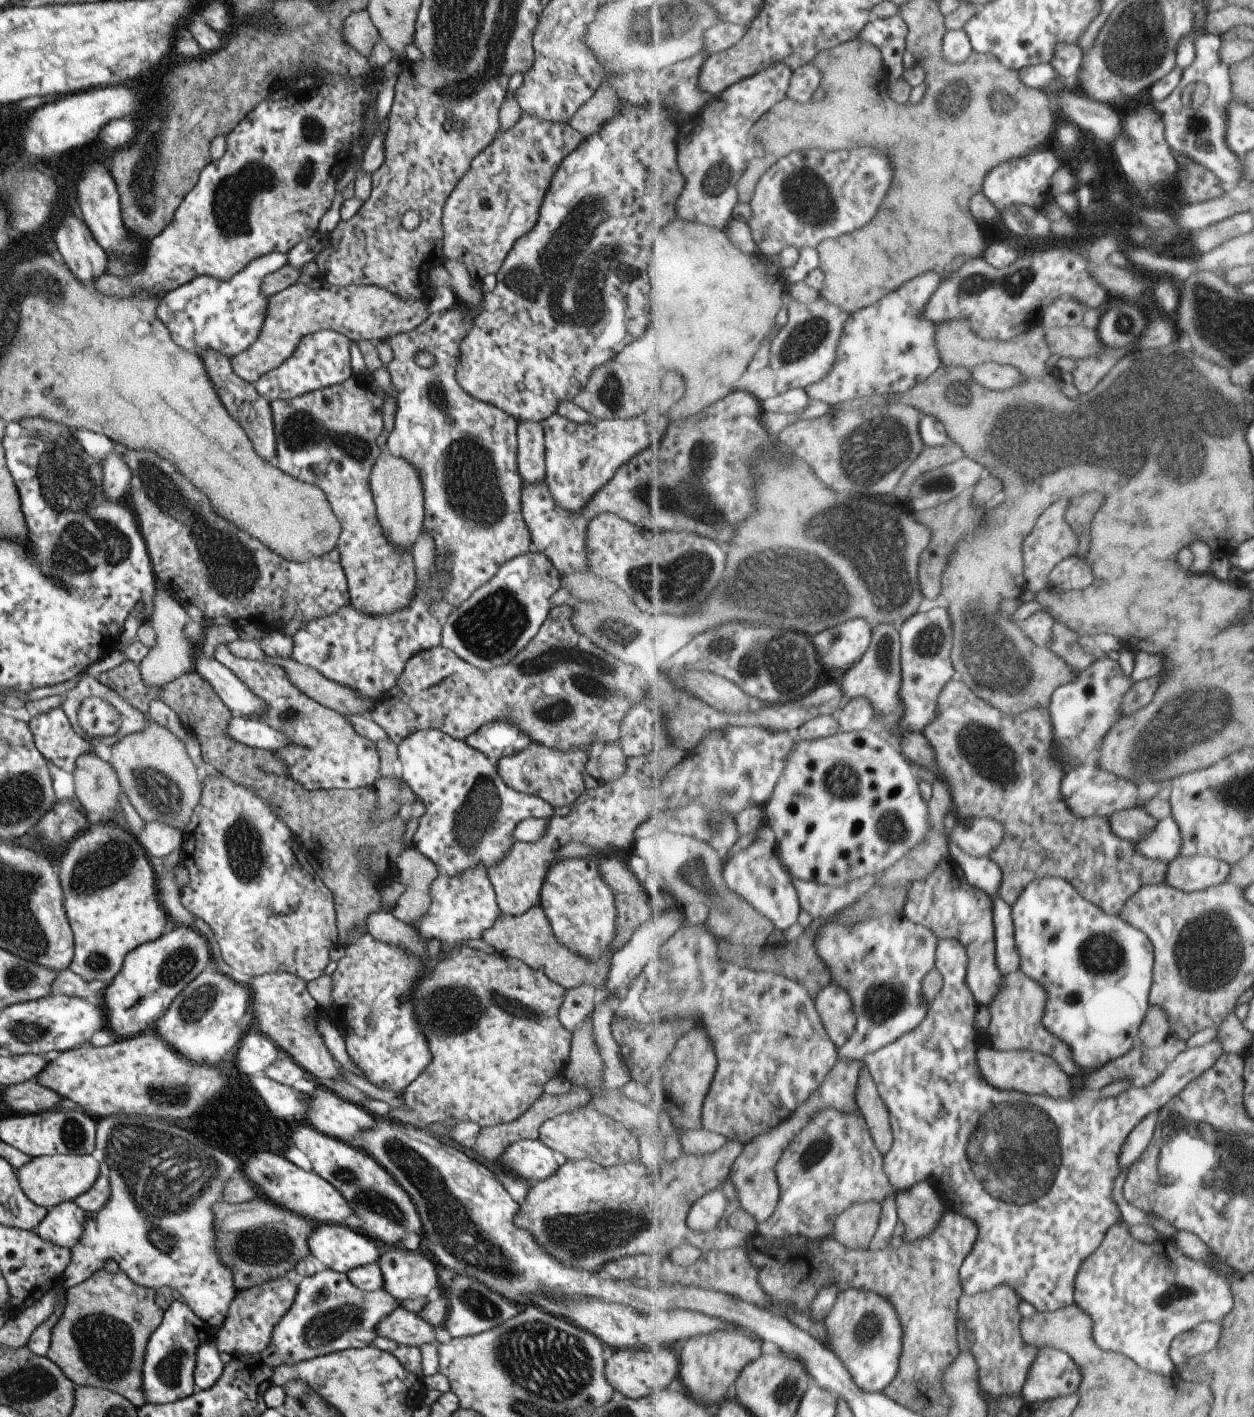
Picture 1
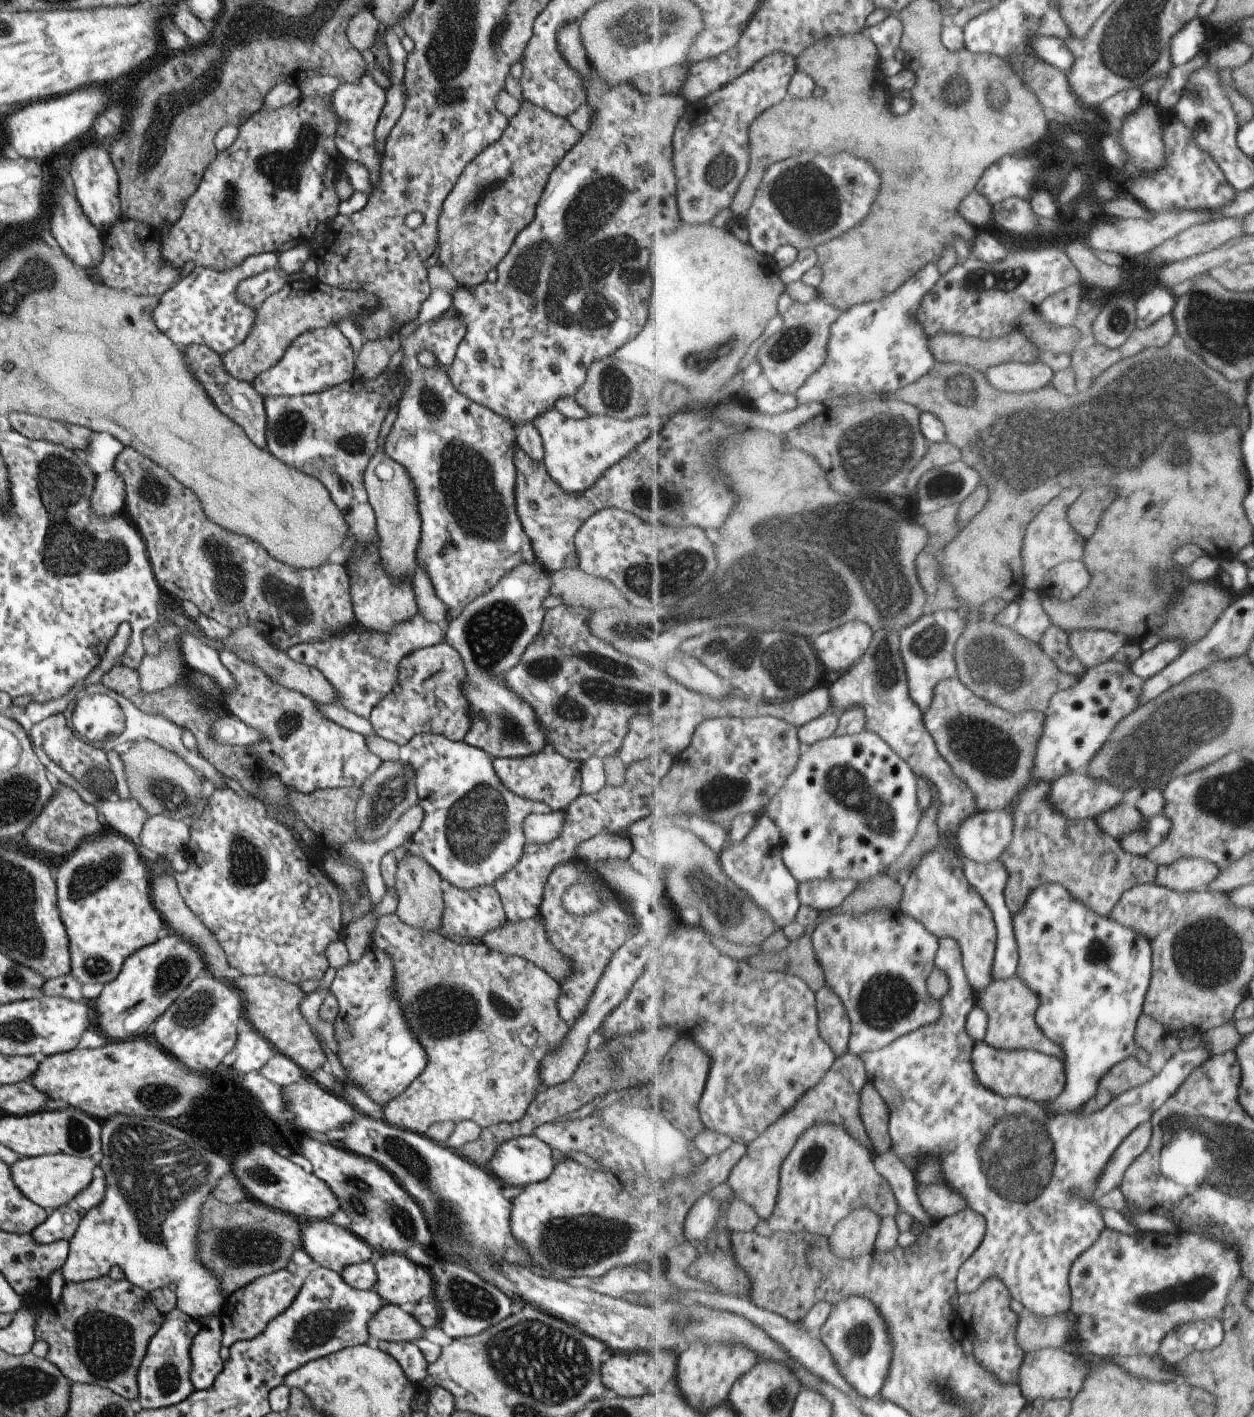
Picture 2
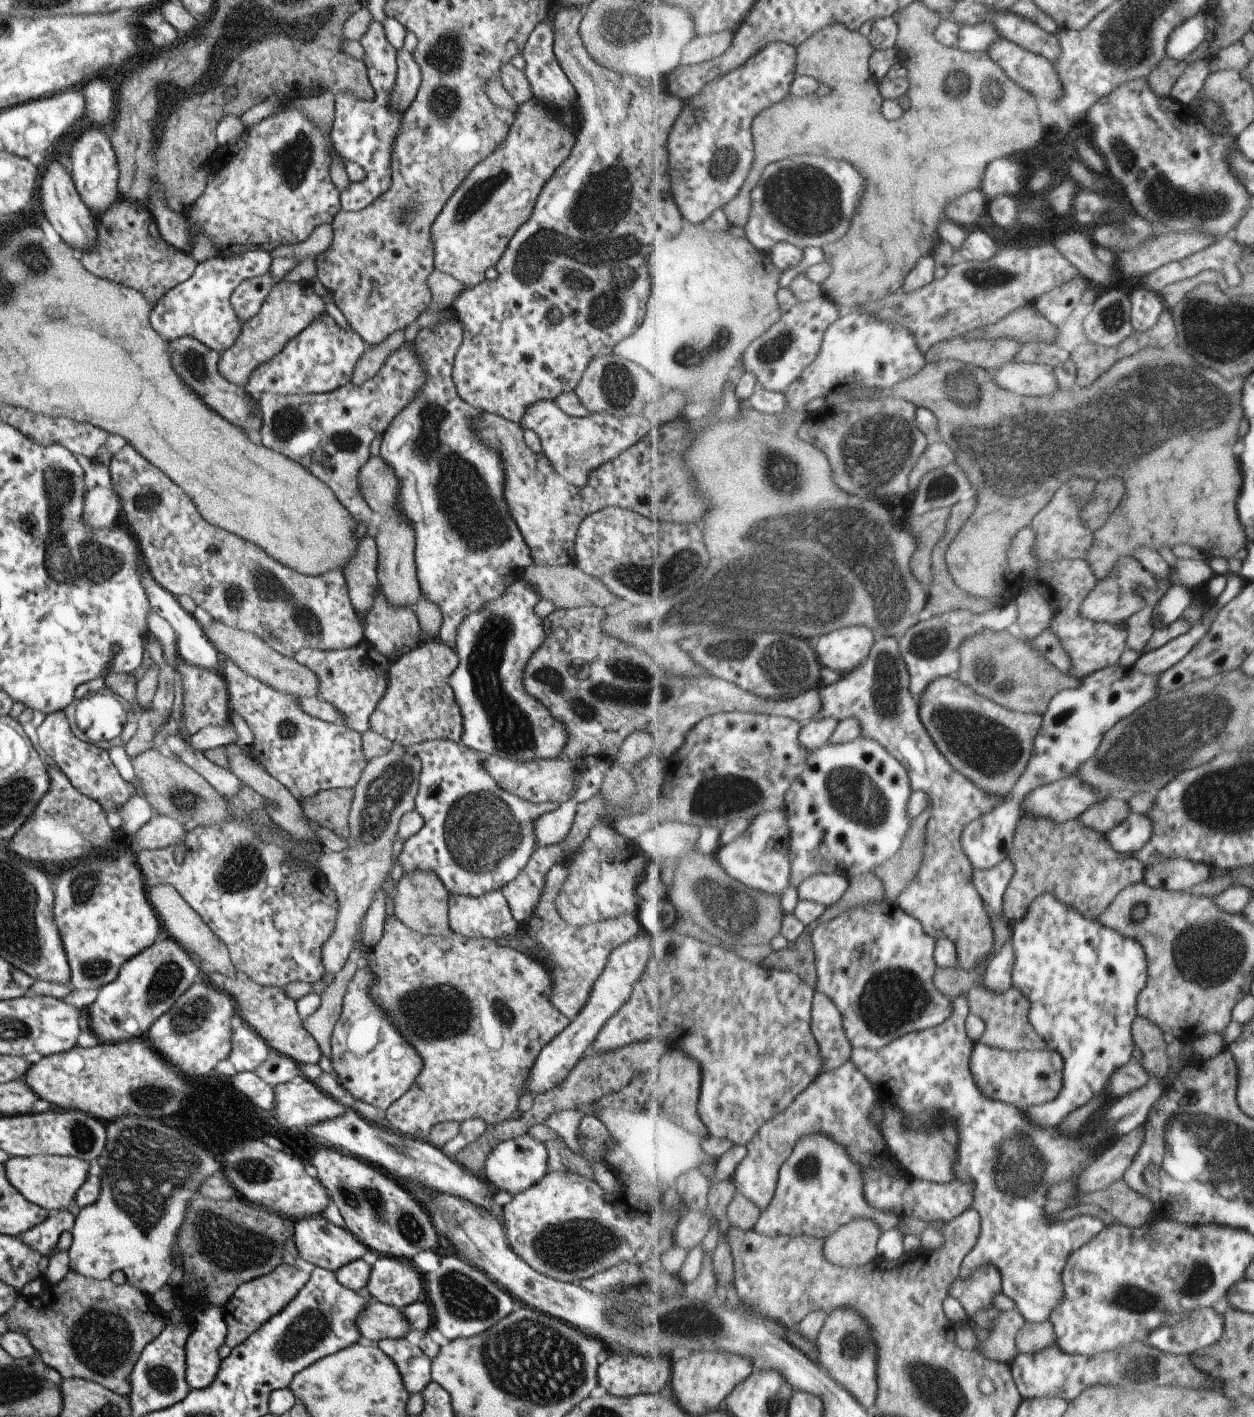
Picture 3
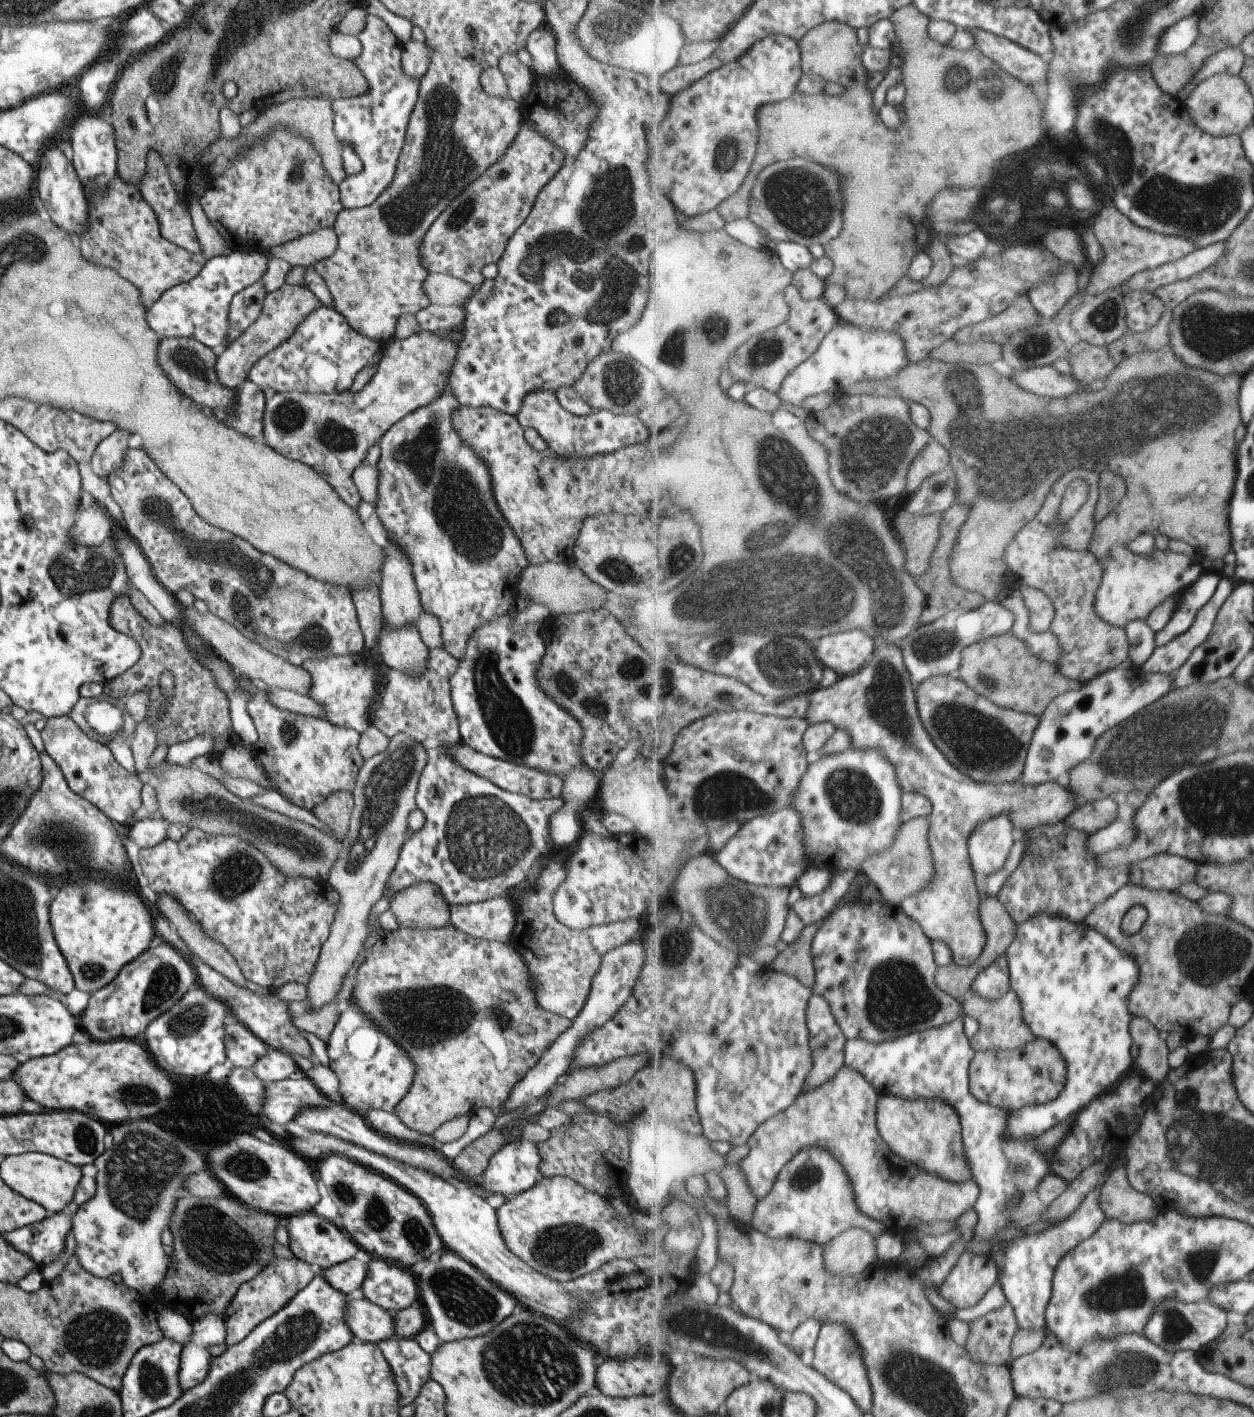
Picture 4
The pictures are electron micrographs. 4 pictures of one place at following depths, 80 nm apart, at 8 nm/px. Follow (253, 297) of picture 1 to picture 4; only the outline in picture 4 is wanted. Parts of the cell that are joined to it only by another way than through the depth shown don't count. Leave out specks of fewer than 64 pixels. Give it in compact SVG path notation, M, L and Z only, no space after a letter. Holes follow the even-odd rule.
M257 249L240 250L239 252L231 252L227 256L217 256L211 258L203 264L203 268L191 278L188 282L177 284L168 290L165 290L150 308L145 309L145 321L152 332L158 339L161 338L177 338L186 337L192 340L197 340L199 344L203 344L209 348L216 356L221 355L221 352L230 343L227 338L229 334L228 310L231 298L235 292L239 292L241 288L247 288L249 284L260 280L265 273L267 262L269 258L266 252L260 252Z

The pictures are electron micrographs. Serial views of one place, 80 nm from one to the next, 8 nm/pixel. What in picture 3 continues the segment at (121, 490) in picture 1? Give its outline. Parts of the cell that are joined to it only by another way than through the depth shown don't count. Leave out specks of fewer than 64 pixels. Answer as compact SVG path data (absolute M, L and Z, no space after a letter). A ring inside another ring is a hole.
M93 486L84 496L83 524L89 532L99 528L109 528L116 523L119 510L119 498L113 486Z

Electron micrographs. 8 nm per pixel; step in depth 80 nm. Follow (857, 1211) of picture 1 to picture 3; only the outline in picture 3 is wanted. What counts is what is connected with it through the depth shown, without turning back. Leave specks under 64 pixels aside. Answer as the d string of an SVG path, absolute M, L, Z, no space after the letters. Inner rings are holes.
M857 1218L826 1240L826 1256L838 1266L872 1266L879 1257L877 1242L882 1229L875 1220Z

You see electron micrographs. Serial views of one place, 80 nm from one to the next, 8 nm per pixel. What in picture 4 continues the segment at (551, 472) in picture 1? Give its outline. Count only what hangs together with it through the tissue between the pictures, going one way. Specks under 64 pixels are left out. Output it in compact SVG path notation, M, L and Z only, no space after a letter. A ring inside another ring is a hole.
M552 391L529 392L523 398L523 404L514 416L517 423L524 430L535 430L539 438L547 444L547 450L559 456L561 460L569 460L573 456L591 458L599 454L613 454L624 447L640 444L648 440L653 434L641 420L631 413L611 413L607 410L592 411L588 416L573 416L571 412L563 410Z

